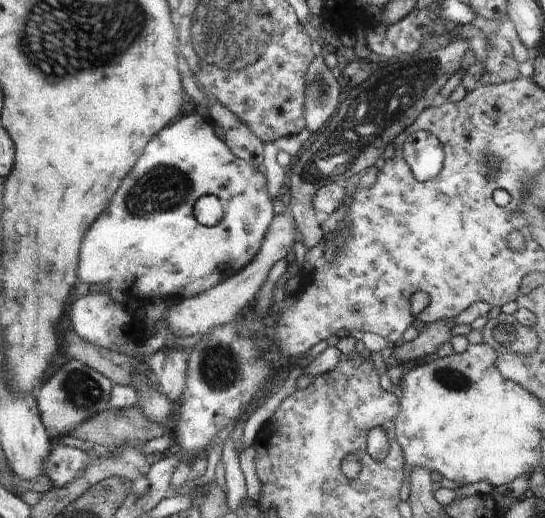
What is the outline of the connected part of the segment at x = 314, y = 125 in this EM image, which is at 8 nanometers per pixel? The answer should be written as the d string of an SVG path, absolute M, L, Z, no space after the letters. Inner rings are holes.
M317 56L307 72L305 72L305 106L303 116L307 122L307 130L312 133L323 128L323 124L331 118L331 114L339 106L339 84L322 56Z

